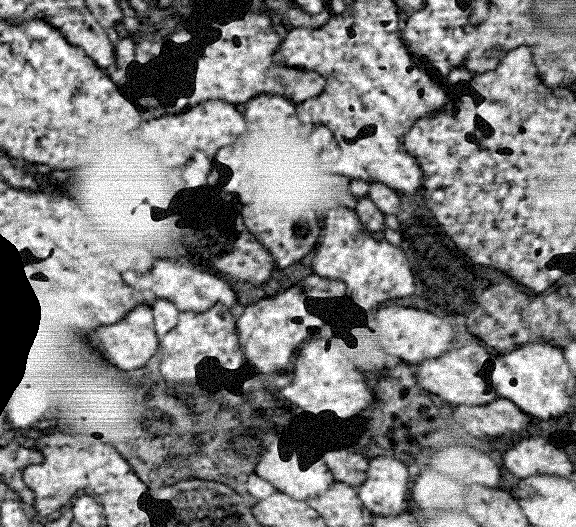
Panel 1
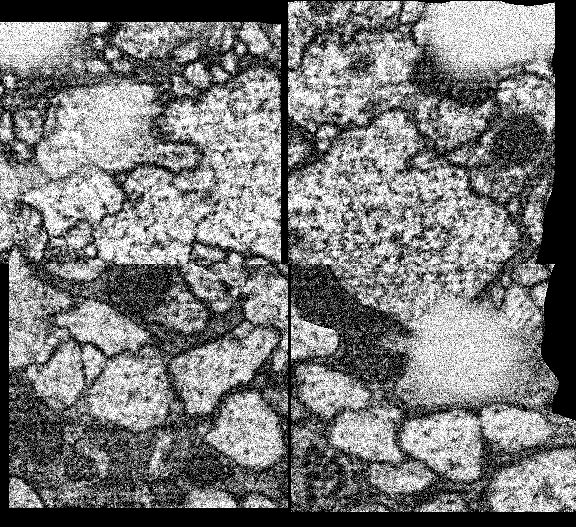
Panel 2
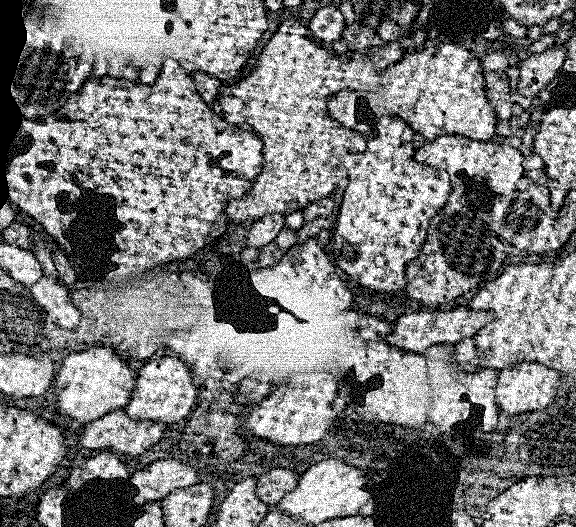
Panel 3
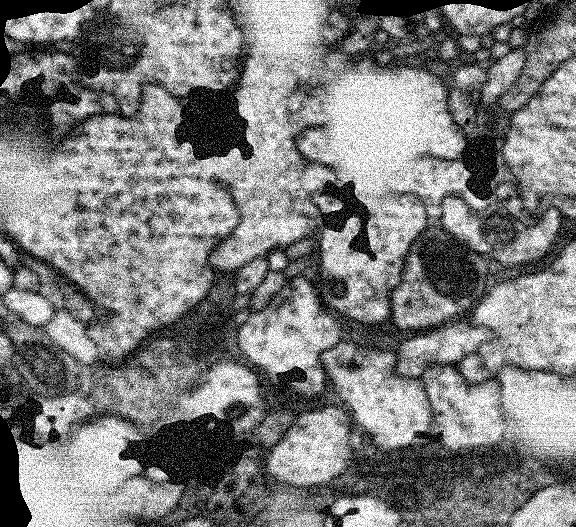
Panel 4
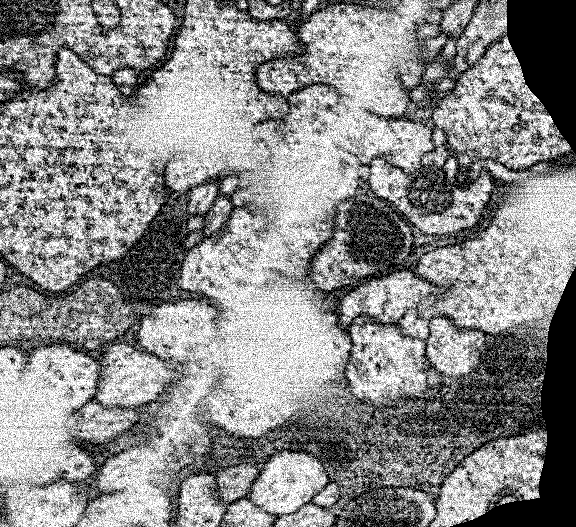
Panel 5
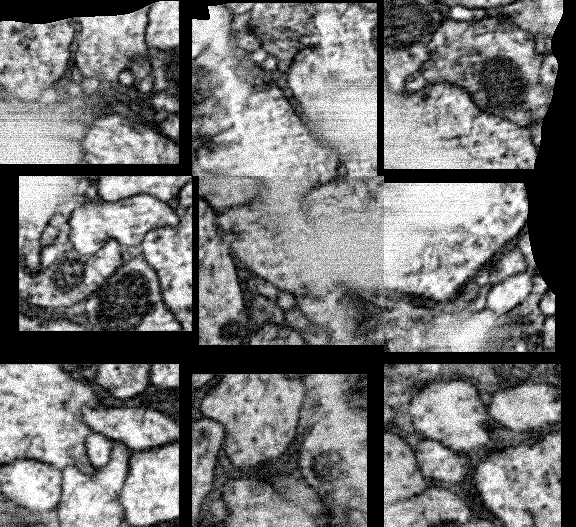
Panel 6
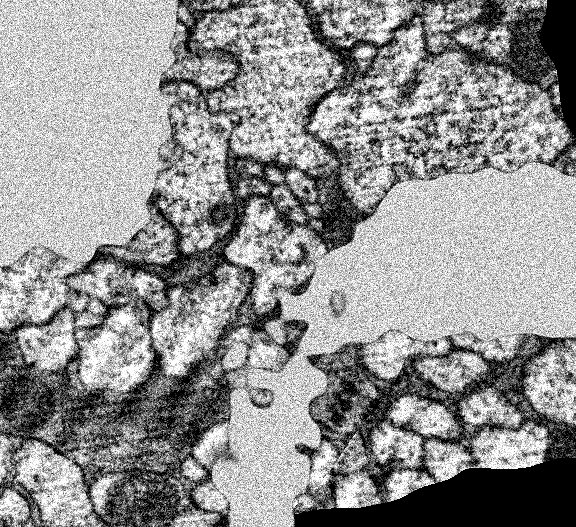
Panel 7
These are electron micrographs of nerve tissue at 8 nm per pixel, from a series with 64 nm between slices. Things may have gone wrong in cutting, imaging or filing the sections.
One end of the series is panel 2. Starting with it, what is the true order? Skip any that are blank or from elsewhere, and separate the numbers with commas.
2, 1, 5, 7, 4, 3, 6

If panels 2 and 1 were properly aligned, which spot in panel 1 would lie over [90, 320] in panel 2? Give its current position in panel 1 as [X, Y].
[158, 275]

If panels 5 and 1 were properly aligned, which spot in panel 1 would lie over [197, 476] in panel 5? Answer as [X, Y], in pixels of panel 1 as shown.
[392, 462]

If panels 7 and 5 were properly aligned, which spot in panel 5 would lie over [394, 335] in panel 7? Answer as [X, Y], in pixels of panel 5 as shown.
[122, 362]

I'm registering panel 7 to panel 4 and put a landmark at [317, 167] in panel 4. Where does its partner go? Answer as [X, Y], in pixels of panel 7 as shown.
[225, 93]

